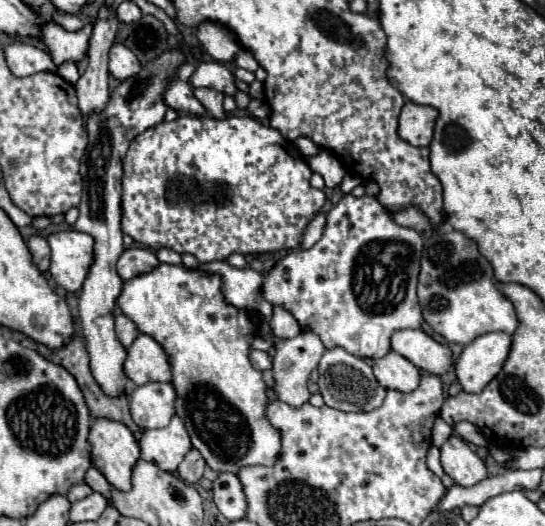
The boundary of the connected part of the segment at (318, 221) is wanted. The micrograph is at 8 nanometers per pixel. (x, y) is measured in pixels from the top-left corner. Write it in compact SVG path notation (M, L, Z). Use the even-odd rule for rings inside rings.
M326 211L318 213L314 217L314 221L306 227L306 237L302 241L302 249L310 249L314 243L318 243L322 233L324 233L324 227L326 227Z

